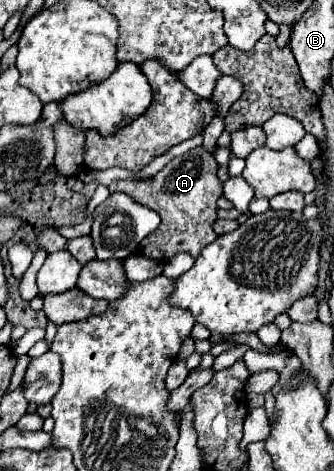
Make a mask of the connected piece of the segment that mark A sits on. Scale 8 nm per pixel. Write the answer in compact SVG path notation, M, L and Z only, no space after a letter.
M195 147L189 153L175 157L169 161L155 177L145 179L143 183L127 181L127 179L115 179L109 185L109 191L123 191L131 195L135 201L151 207L159 213L161 225L159 231L153 231L143 239L139 245L139 253L157 261L167 261L173 255L187 251L193 257L199 255L199 251L215 241L217 233L213 231L213 221L217 219L217 199L223 193L223 183L217 177L217 161L213 153L205 151L205 147Z

